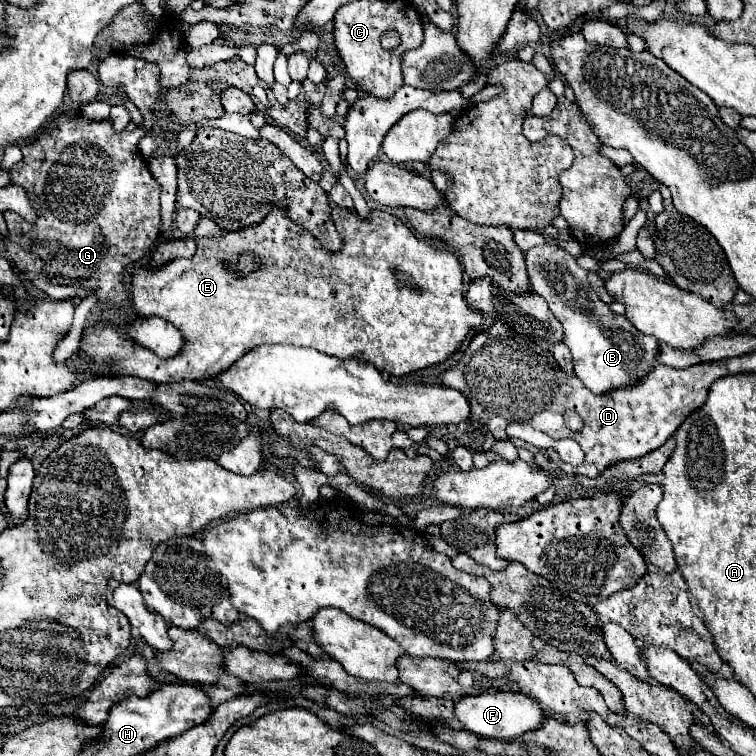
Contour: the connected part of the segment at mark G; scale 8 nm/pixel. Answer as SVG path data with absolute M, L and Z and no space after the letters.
M110 55L100 61L98 79L106 87L123 85L126 95L144 115L144 125L138 127L130 123L122 133L116 133L108 121L88 121L80 115L70 117L68 113L60 113L50 119L50 123L56 123L56 129L44 129L32 143L22 145L22 161L10 169L10 183L24 187L30 203L36 207L38 219L28 223L14 211L4 211L8 225L4 245L12 255L12 261L20 261L16 265L26 267L24 271L30 273L32 283L50 299L84 299L92 291L98 291L100 303L122 309L130 301L126 291L128 271L138 259L156 247L160 237L160 185L148 171L148 165L138 151L138 139L152 129L154 117L150 113L154 113L152 109L162 95L162 87L158 83L158 67L134 57Z

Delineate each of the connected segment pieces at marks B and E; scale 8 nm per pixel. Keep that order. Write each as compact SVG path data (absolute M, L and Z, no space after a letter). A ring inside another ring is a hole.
M542 245L526 253L526 267L530 275L532 289L546 299L550 311L564 327L566 345L572 351L574 375L588 387L594 395L606 395L636 379L644 379L652 367L658 363L660 341L636 331L632 323L610 311L606 303L590 289L588 271L582 269L574 257L556 245Z
M274 207L258 225L236 233L222 233L220 241L198 239L198 251L190 259L174 259L158 269L136 269L130 283L130 297L136 315L158 315L176 325L186 337L182 353L176 355L176 359L160 359L142 345L136 345L132 339L122 337L106 321L100 321L80 341L78 357L88 365L106 365L114 373L152 379L156 383L186 379L202 383L228 369L254 347L288 343L314 347L320 353L338 359L356 357L372 363L380 371L386 369L390 375L400 377L446 361L460 349L472 329L482 327L482 313L472 311L464 299L464 273L454 253L438 249L426 239L418 239L398 217L380 209L372 211L370 221L366 221L354 209L336 207L336 217L332 210L332 218L340 239L344 239L344 247L336 253L326 251L310 233L296 227L296 223L284 215L282 207ZM242 249L258 253L262 267L248 277L234 277L232 271L228 271L228 261L236 261Z

